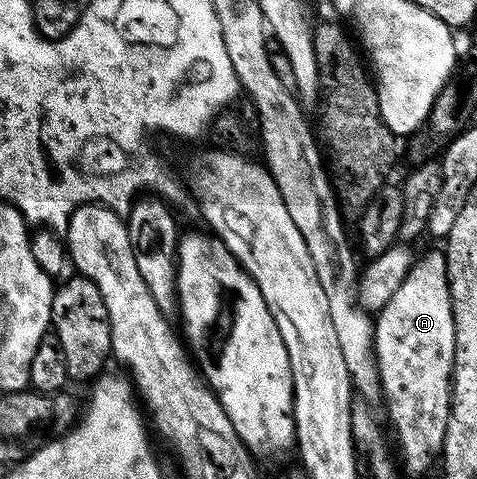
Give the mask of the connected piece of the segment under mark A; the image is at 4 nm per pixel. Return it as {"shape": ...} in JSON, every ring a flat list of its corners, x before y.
{"shape":[[442,251,427,252,423,257,416,259,412,263,411,268,405,274,404,281,401,282,393,296,389,298,384,308,379,310,373,320,375,329,375,362,379,371,379,387,381,389,382,399,387,399,387,416,391,419,390,431,401,432,401,434,409,434,409,448,417,448,417,456,419,450,427,450,427,448,435,448,439,453,443,450,443,439,445,438,445,430,449,422,449,414,451,413,451,372,455,369,455,323,453,322,453,302,451,301,451,287,447,281,447,258]]}

